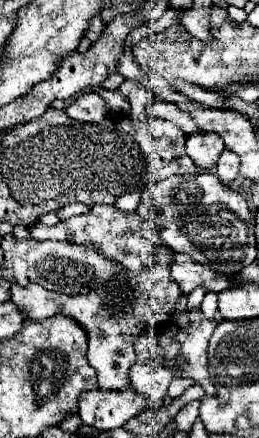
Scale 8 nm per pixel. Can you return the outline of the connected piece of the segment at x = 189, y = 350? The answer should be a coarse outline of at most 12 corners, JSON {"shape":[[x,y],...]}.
{"shape":[[192,310],[190,332],[178,330],[174,368],[214,394],[206,348],[218,322]]}

